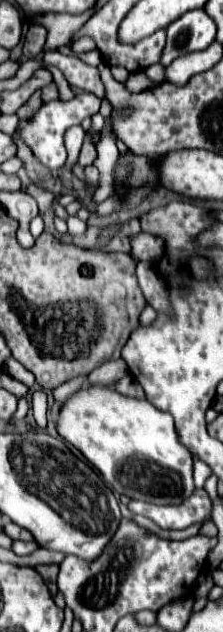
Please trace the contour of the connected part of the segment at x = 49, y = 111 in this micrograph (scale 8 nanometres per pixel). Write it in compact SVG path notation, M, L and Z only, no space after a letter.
M77 93L71 101L49 101L49 103L43 103L41 109L31 117L31 119L23 119L19 123L19 131L21 131L21 137L23 141L33 149L35 157L49 169L59 169L65 165L65 159L67 159L67 151L65 151L65 145L63 145L63 135L65 131L71 127L71 125L81 125L81 121L85 117L91 117L99 111L99 105L101 105L101 99L97 99L95 95L91 93Z

